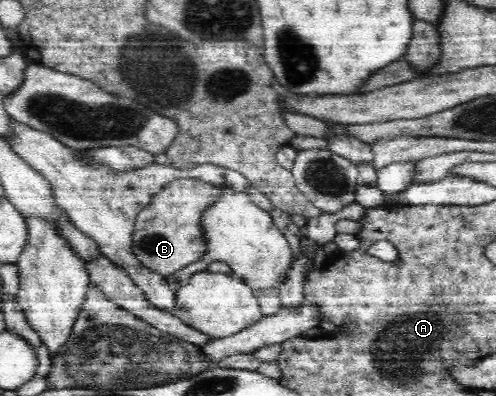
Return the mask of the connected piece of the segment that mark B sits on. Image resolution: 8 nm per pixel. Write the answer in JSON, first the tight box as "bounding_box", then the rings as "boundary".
{"bounding_box":[133,178,221,277],"boundary":[[[179,178],[153,195],[149,206],[138,215],[133,232],[133,253],[139,262],[166,277],[197,260],[207,252],[202,228],[203,212],[221,196],[221,189],[199,178]]]}

